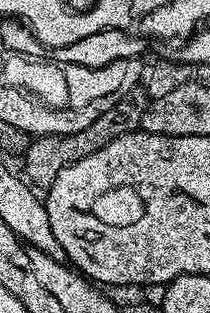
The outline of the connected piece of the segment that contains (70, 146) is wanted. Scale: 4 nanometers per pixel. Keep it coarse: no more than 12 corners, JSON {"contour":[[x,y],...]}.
{"contour":[[126,86],[79,133],[36,136],[24,178],[48,189],[67,165],[138,130],[150,97]]}

